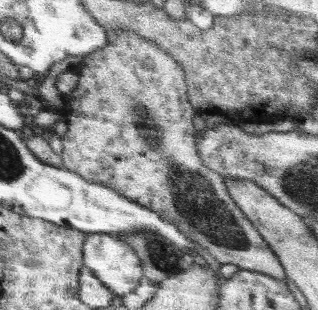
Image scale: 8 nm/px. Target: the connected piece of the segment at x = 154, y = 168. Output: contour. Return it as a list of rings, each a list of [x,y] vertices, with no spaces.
[[[107,29],[108,45],[103,49],[93,51],[92,54],[85,55],[81,63],[77,64],[72,70],[78,75],[79,82],[77,88],[69,95],[71,101],[65,107],[63,119],[69,125],[67,133],[61,139],[63,143],[63,150],[61,159],[63,161],[63,168],[68,168],[69,171],[77,172],[86,180],[93,182],[104,183],[113,190],[121,192],[123,196],[128,199],[135,200],[136,203],[143,204],[144,207],[149,207],[155,210],[157,214],[165,216],[171,222],[177,224],[182,232],[189,239],[199,243],[205,248],[211,257],[220,263],[232,263],[237,265],[241,270],[254,271],[263,275],[269,275],[279,279],[285,283],[287,281],[287,273],[284,271],[284,266],[280,263],[276,252],[268,246],[268,242],[263,236],[253,227],[253,224],[245,218],[245,214],[236,205],[228,191],[227,179],[220,174],[220,172],[213,171],[209,167],[205,167],[204,161],[200,157],[200,147],[197,147],[197,129],[193,125],[193,119],[196,117],[196,109],[193,109],[188,95],[188,87],[185,79],[184,71],[177,64],[172,56],[164,51],[163,48],[157,47],[157,44],[151,43],[147,39],[143,39],[141,35],[133,33],[133,31],[123,31],[123,29]]]

